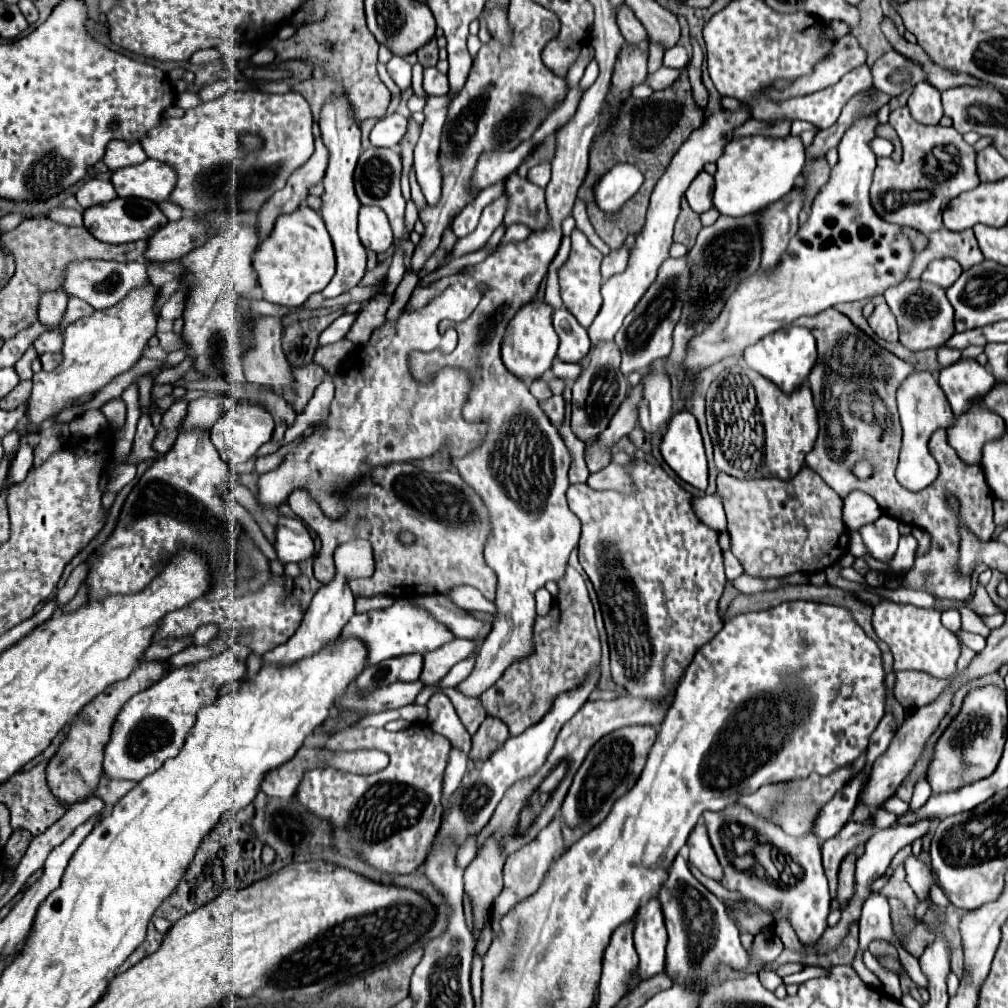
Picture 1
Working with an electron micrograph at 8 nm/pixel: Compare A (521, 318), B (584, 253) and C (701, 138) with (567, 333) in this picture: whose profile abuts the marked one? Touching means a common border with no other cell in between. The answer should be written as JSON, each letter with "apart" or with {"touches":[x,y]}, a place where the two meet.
{"A":{"touches":[556,333]},"B":{"touches":[575,318]},"C":{"touches":[589,339]}}

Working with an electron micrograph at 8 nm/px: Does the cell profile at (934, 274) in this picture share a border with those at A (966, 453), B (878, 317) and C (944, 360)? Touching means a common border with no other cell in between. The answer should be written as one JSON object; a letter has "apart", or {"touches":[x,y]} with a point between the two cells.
{"A":"apart","B":"apart","C":"apart"}

